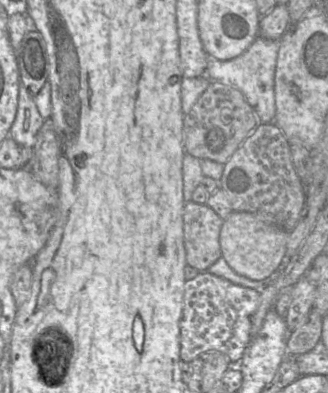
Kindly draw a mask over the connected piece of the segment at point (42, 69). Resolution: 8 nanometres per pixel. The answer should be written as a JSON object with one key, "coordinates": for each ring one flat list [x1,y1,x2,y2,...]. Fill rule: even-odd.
{"coordinates":[[30,29,24,35,16,55,20,81,32,96,36,96,49,75,49,58,41,33]]}

